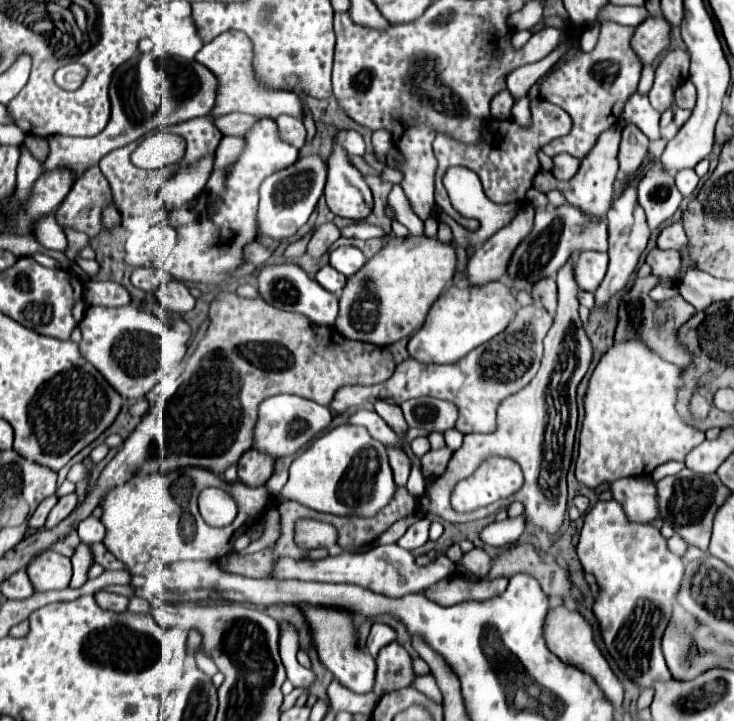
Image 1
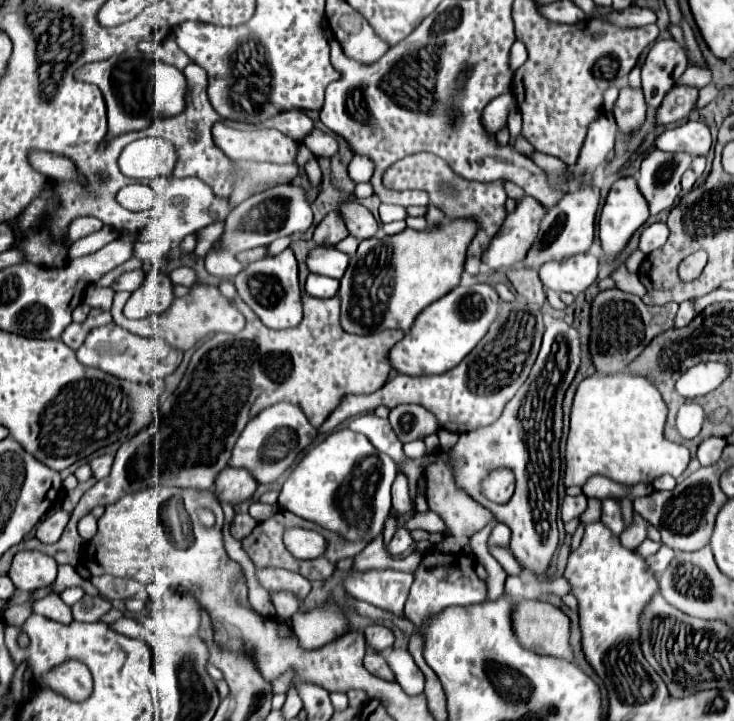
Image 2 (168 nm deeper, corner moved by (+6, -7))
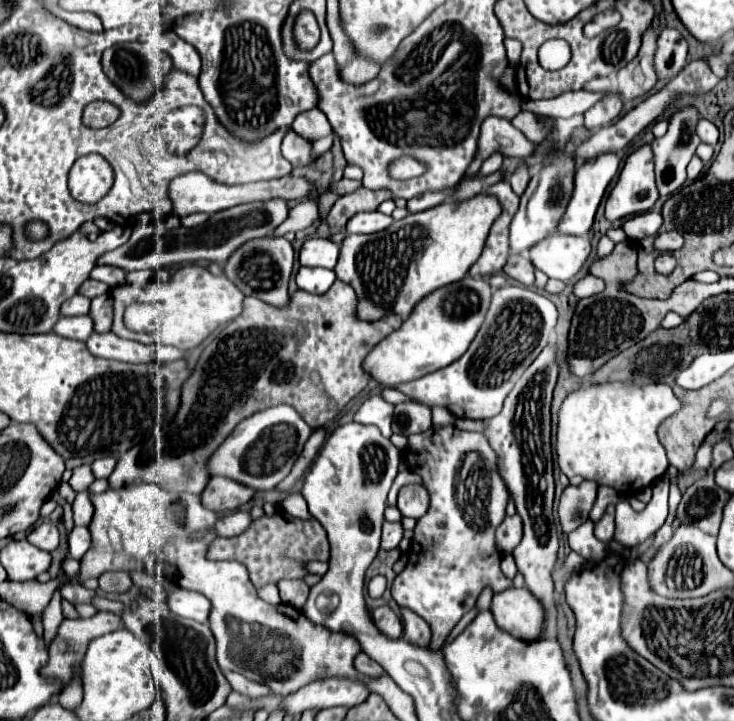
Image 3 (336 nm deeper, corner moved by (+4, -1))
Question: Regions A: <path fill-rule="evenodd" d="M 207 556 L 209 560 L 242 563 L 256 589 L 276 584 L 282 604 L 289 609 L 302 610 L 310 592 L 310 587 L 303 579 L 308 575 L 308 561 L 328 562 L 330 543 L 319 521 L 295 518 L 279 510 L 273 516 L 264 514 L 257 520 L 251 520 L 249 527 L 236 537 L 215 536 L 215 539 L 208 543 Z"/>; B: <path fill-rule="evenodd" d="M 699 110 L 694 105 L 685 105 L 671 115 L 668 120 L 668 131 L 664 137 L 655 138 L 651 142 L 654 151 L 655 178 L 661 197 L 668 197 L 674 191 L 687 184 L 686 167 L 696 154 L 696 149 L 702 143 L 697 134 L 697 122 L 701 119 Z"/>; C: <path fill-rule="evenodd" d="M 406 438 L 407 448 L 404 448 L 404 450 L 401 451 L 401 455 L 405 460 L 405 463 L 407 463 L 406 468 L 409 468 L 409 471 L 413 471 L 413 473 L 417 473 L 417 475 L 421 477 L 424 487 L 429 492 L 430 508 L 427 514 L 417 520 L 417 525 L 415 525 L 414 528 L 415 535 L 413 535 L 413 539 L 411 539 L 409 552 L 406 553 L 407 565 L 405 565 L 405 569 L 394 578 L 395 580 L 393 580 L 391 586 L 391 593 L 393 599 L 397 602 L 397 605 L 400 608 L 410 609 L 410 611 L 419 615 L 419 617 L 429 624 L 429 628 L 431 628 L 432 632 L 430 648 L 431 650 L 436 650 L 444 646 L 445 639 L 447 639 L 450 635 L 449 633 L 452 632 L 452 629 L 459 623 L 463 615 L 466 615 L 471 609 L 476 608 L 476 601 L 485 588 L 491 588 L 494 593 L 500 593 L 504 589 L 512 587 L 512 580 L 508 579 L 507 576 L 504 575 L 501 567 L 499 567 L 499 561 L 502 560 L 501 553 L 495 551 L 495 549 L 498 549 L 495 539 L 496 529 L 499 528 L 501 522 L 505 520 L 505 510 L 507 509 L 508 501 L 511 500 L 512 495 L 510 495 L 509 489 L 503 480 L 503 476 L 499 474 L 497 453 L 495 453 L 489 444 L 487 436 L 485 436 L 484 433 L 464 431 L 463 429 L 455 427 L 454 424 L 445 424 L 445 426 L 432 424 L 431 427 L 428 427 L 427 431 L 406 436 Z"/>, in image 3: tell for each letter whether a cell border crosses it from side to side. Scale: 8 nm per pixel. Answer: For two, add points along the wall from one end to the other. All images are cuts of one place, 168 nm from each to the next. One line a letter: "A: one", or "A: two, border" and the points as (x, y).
A: two, border (302, 578), (285, 578), (276, 584)
B: one
C: one

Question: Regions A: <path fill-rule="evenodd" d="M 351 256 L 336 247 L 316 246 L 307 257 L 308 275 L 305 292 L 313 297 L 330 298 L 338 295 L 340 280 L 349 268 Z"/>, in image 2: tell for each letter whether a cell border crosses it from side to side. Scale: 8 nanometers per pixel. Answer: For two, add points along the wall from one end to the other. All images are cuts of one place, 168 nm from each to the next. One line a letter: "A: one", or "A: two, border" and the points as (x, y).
A: two, border (310, 272), (316, 272), (339, 280)

